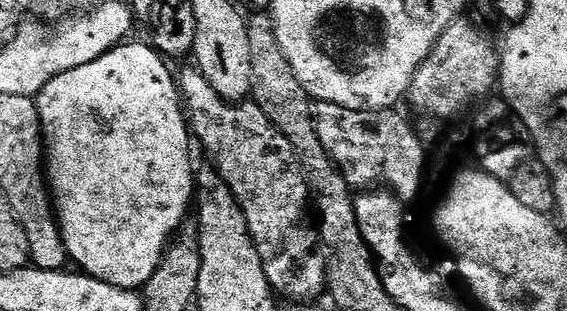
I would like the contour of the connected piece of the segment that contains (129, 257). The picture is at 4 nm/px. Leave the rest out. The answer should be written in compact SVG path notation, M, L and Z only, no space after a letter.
M120 43L105 55L93 59L91 63L73 67L73 71L65 71L57 75L37 94L37 104L39 128L43 130L45 146L45 180L49 186L49 196L57 214L59 233L67 248L68 258L72 262L76 261L79 264L76 266L88 277L96 277L98 281L104 281L113 287L139 291L146 285L149 275L153 275L153 271L159 266L163 250L167 248L179 226L184 224L186 217L183 216L192 208L197 186L195 173L193 168L191 169L193 141L189 136L189 126L185 120L185 110L181 104L176 78L167 70L168 62L150 44L147 44L148 46L127 44Z

